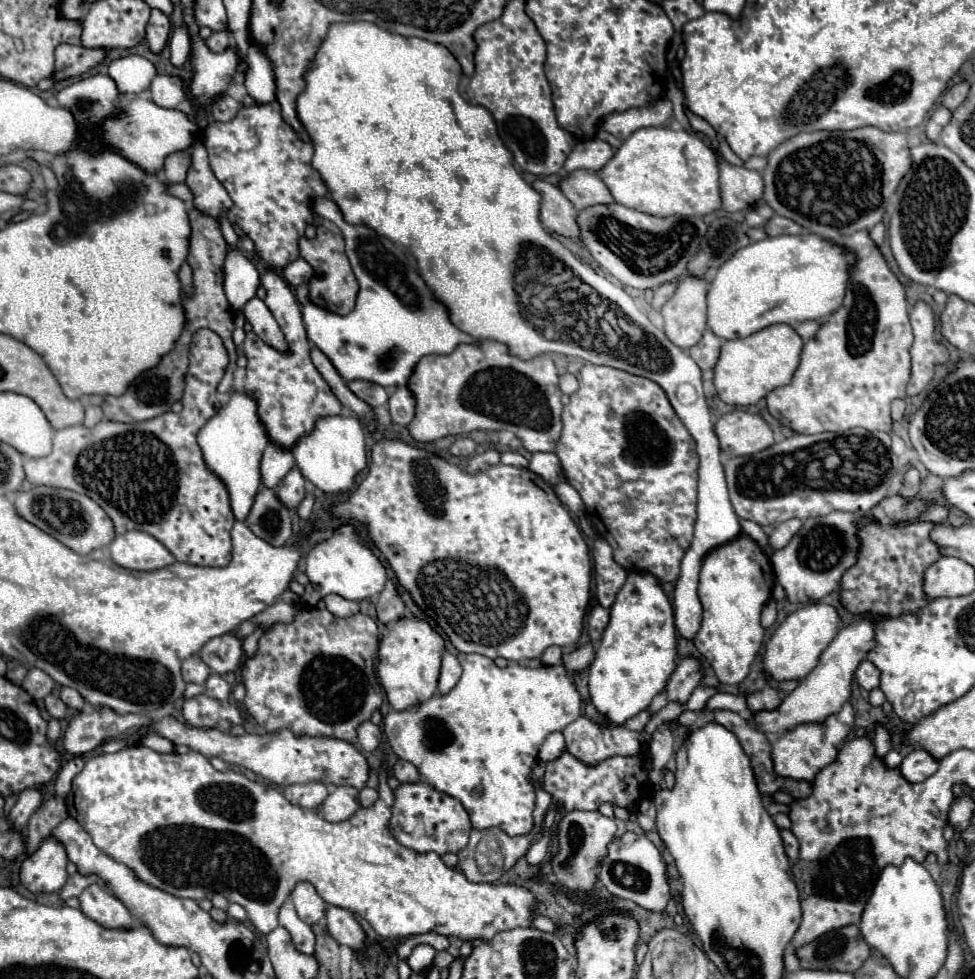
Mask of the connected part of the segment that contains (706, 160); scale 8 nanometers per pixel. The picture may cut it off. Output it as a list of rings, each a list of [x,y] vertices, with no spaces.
[[[653,126],[653,128],[639,128],[633,132],[621,148],[615,152],[615,156],[607,162],[605,168],[599,170],[601,180],[611,190],[615,202],[635,208],[639,212],[651,214],[651,216],[705,216],[721,208],[721,192],[719,192],[719,164],[715,152],[697,136],[681,130],[681,128],[665,128],[665,126]]]

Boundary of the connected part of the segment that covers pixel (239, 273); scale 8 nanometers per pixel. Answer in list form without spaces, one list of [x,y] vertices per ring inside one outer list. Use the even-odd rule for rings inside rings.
[[[229,246],[223,272],[225,272],[223,286],[225,286],[227,300],[233,310],[241,310],[255,296],[259,288],[261,282],[259,270],[255,268],[253,260],[249,260],[243,254],[243,250]]]

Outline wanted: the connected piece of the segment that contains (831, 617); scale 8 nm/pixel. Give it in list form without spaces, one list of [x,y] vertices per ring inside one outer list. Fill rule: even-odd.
[[[807,604],[785,618],[785,622],[775,630],[771,640],[765,644],[763,668],[773,680],[801,680],[805,678],[819,662],[821,652],[829,646],[829,642],[839,632],[839,614],[837,608],[829,604]]]

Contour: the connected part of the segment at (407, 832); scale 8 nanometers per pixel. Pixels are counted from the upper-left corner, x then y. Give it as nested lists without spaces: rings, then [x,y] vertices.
[[[425,780],[399,784],[393,796],[395,796],[395,802],[393,802],[393,816],[389,820],[389,828],[399,844],[421,854],[435,852],[439,856],[447,852],[457,854],[467,846],[471,822],[469,822],[467,810],[457,798],[435,790]]]

